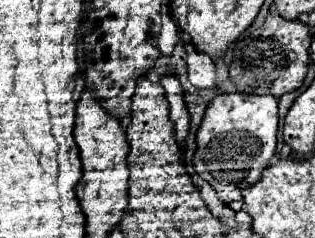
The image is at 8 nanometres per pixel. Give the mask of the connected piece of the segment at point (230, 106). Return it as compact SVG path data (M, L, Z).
M218 94L206 108L196 134L196 152L192 158L196 174L206 180L224 204L242 200L240 190L256 184L276 152L278 100L256 94Z

